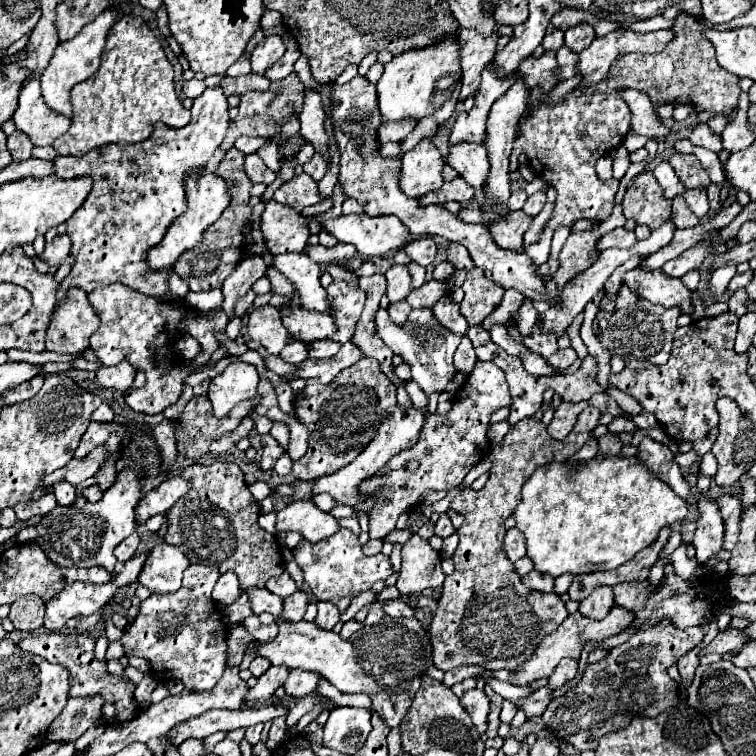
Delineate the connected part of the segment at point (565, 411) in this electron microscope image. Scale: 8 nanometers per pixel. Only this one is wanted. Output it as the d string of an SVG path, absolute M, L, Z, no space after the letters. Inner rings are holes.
M584 401L584 403L562 403L562 405L554 411L552 423L546 427L548 433L550 433L550 437L554 437L554 439L564 439L564 437L572 431L572 427L574 427L574 423L576 423L576 417L580 415L580 411L584 411L584 407L588 407L586 401Z

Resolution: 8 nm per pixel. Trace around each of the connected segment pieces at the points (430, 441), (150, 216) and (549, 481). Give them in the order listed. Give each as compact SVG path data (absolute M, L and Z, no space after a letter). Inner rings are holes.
M478 361L476 367L472 369L472 373L468 375L466 383L462 385L462 389L456 391L456 401L454 401L452 409L444 415L440 415L440 413L430 415L422 427L418 443L412 449L402 451L402 455L394 457L388 463L388 467L384 467L380 473L376 473L374 477L370 477L368 481L364 481L360 485L360 495L364 495L364 493L378 495L378 501L370 513L372 515L370 531L368 531L370 537L382 539L390 531L394 531L398 515L402 511L418 505L418 499L426 489L450 491L452 487L460 485L464 475L490 451L486 433L490 427L492 411L496 411L500 407L510 407L510 403L512 403L512 399L508 393L504 371L500 371L494 363ZM412 459L420 461L420 467L416 471L406 469L406 463Z
M220 85L208 87L196 97L190 111L192 121L182 129L156 123L146 141L132 145L104 145L88 151L88 155L58 157L54 161L54 173L58 177L90 177L94 181L88 199L76 209L76 215L66 221L66 233L72 239L74 265L60 283L58 303L68 293L68 287L82 287L86 293L92 293L96 287L116 281L146 295L168 295L166 279L170 271L148 269L146 251L158 245L170 223L186 211L184 179L188 179L190 171L200 171L208 163L226 137L230 123L228 103Z
M596 455L592 461L588 461L588 465L584 465L582 469L578 469L576 473L568 473L568 467L566 463L550 463L550 465L544 465L540 469L536 469L532 473L532 477L524 483L522 487L522 499L514 511L514 519L516 519L516 529L520 529L520 533L524 535L526 539L526 549L528 549L528 557L534 561L534 569L536 571L542 571L542 573L548 573L552 577L558 577L562 573L572 573L572 575L580 575L580 573L592 573L592 571L604 571L604 569L616 569L620 565L624 565L626 561L630 561L638 551L646 549L648 545L652 545L660 533L662 527L666 525L672 525L676 521L682 521L684 517L688 515L688 509L686 509L686 503L660 479L656 479L648 469L646 465L640 463L640 459L636 457L602 457L602 455Z

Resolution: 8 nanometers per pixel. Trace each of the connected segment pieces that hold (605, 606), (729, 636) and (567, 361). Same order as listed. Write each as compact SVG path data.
M596 587L586 599L580 601L580 613L588 619L604 619L614 605L612 587Z
M726 629L726 631L720 631L716 635L716 639L700 655L704 655L704 653L720 653L720 655L730 653L730 655L736 655L736 653L740 653L740 649L746 641L748 641L748 637L744 637L738 629Z
M568 347L568 349L558 349L552 357L548 357L548 363L562 371L562 369L570 367L574 363L574 359L576 359L576 351L572 347Z

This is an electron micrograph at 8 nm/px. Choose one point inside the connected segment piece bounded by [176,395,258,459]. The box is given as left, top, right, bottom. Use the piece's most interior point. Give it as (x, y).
(197, 427)

